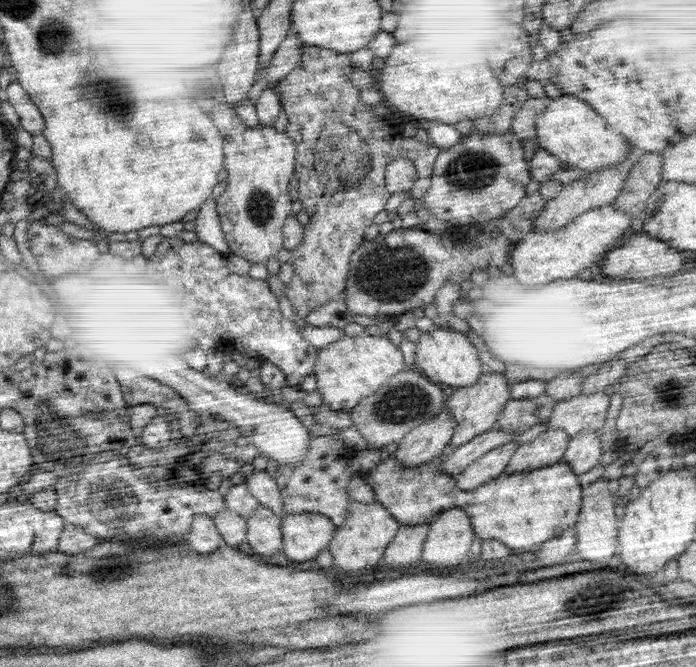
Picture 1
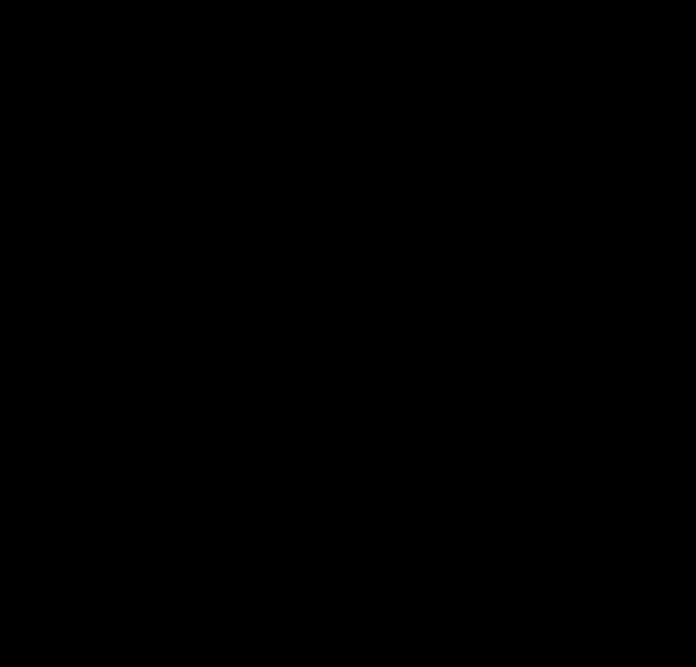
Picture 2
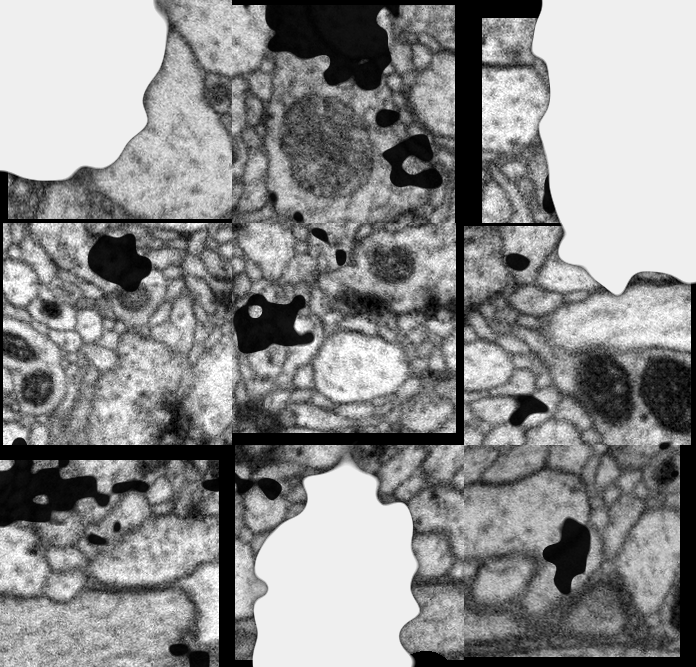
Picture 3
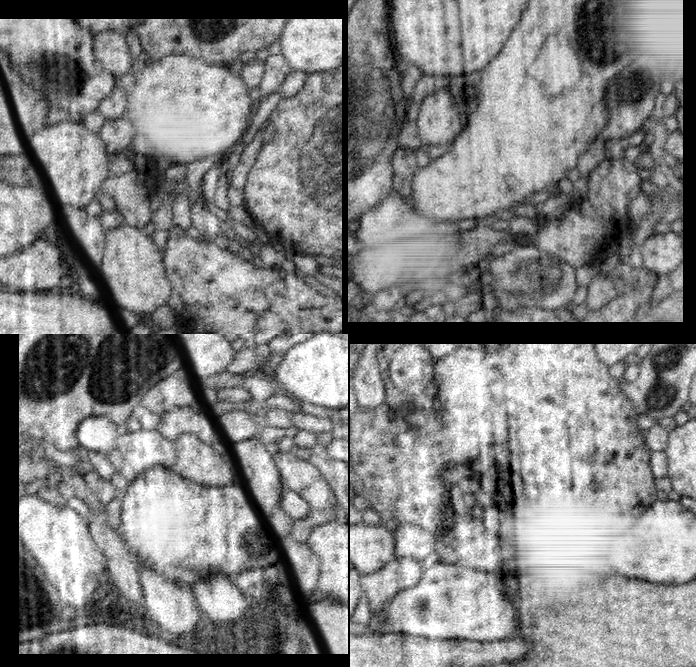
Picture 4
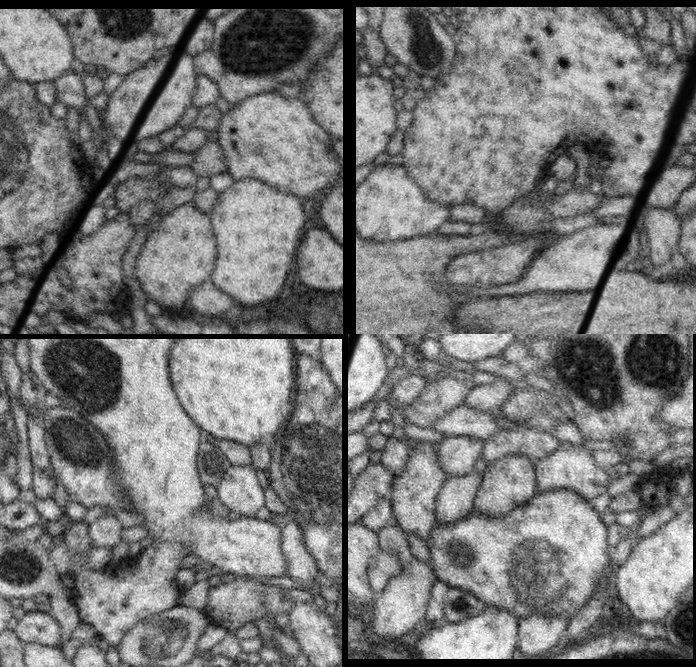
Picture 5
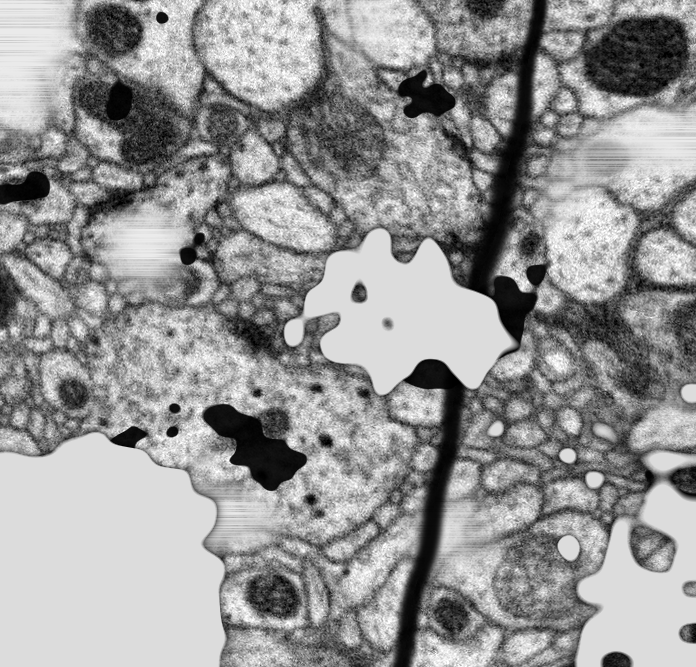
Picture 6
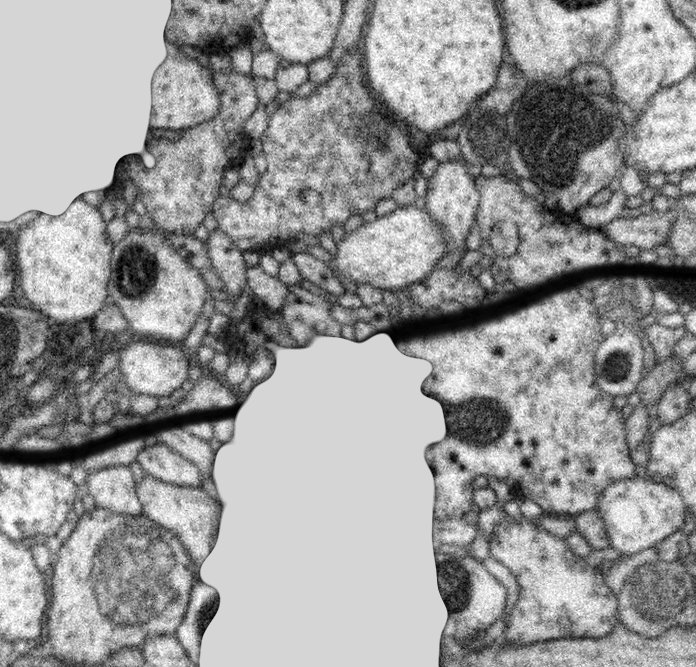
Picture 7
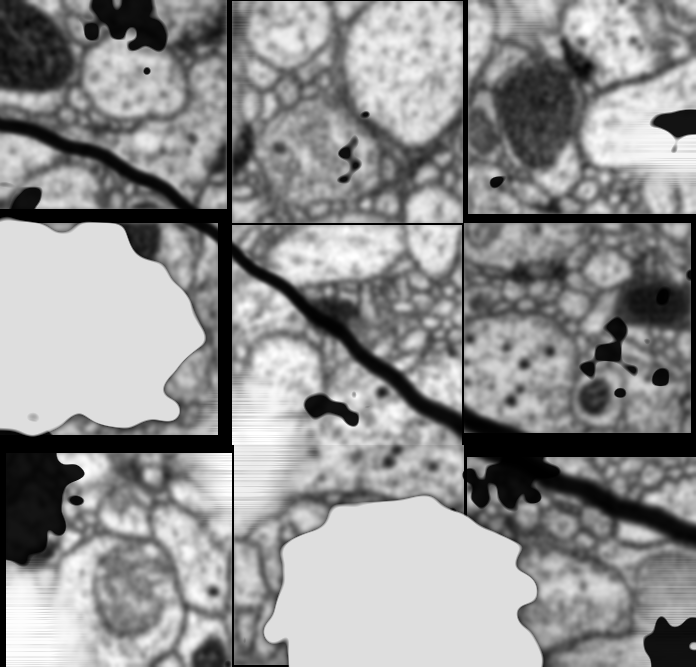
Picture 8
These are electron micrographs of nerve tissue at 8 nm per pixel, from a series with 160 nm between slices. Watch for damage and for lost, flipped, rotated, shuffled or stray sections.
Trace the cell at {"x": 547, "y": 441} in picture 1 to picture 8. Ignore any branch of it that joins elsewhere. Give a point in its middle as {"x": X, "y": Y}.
{"x": 483, "y": 409}

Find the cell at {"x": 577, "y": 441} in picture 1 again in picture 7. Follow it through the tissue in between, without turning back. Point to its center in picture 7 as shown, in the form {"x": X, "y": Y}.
{"x": 114, "y": 490}

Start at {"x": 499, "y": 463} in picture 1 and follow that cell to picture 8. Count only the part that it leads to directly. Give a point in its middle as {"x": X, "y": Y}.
{"x": 245, "y": 588}

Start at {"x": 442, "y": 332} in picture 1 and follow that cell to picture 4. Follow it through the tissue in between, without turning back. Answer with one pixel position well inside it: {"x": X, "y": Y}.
{"x": 200, "y": 352}

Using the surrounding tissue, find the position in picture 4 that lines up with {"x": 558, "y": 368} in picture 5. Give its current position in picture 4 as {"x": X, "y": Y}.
{"x": 153, "y": 362}

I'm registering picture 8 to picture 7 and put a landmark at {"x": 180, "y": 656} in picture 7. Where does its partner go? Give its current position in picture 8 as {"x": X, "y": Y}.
{"x": 180, "y": 666}

